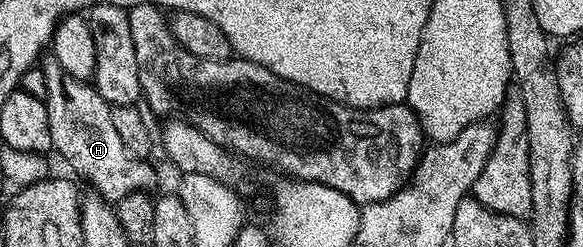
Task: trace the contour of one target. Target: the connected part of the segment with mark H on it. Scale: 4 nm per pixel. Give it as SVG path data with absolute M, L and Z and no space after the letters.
M53 57L42 60L47 86L47 112L52 148L76 171L92 183L94 190L108 201L127 195L147 193L155 183L155 171L146 159L138 159L121 141L113 125L111 104L104 101L88 80L78 79L65 71Z

